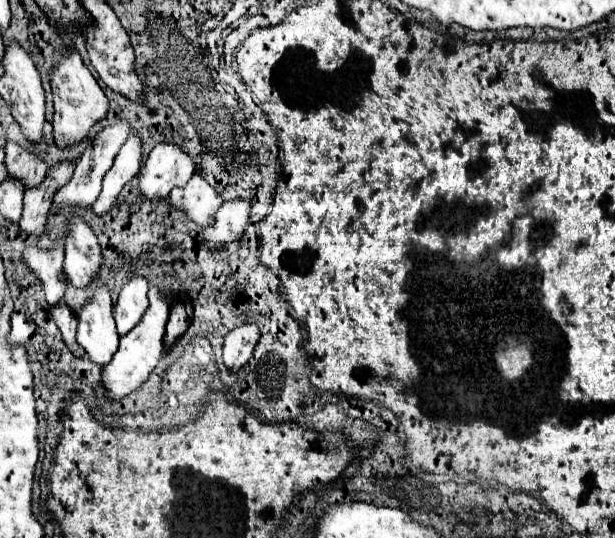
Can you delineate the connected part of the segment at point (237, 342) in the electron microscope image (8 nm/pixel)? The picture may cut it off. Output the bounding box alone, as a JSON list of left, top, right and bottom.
[223,323,259,373]

